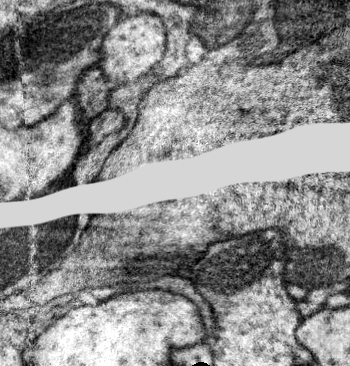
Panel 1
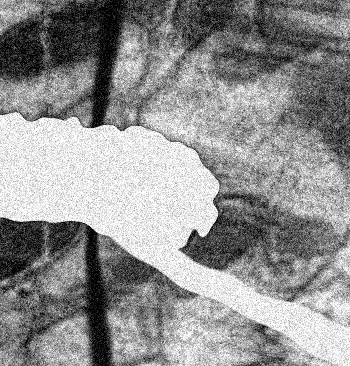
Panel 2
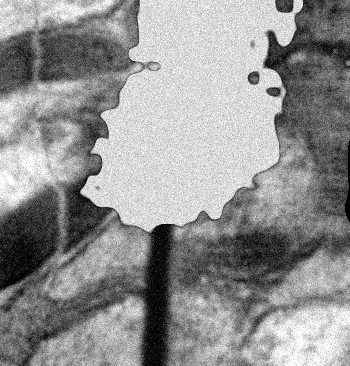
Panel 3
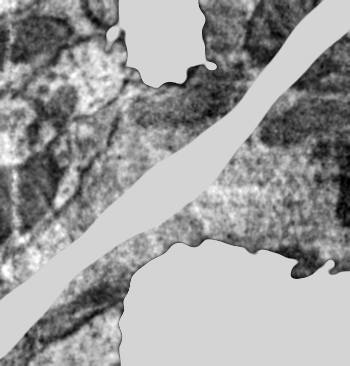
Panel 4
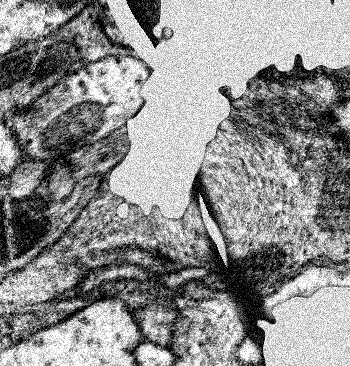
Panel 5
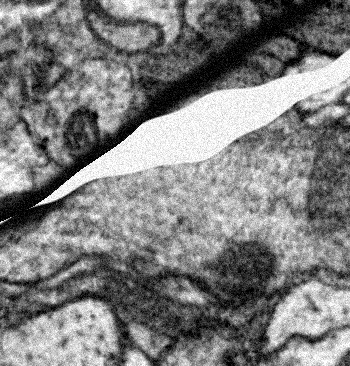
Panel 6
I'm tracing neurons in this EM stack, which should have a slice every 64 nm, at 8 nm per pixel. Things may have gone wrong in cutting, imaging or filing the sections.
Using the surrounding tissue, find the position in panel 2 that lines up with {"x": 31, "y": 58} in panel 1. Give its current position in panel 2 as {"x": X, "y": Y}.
{"x": 60, "y": 49}

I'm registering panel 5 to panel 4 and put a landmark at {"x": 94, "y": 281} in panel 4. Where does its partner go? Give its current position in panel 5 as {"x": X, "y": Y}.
{"x": 82, "y": 270}

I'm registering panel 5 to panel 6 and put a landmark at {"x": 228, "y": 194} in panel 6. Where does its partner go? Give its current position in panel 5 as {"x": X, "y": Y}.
{"x": 245, "y": 199}

